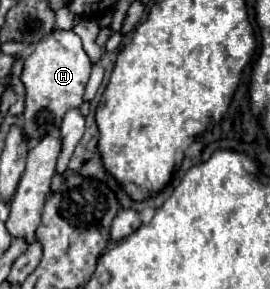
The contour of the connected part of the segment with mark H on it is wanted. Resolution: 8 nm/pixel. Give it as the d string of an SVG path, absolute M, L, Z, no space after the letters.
M54 28L48 38L36 44L34 52L24 62L22 82L26 86L26 110L20 118L22 130L30 142L40 140L44 134L60 136L60 122L70 108L84 102L84 90L90 78L92 62L82 48L82 40L74 30Z

